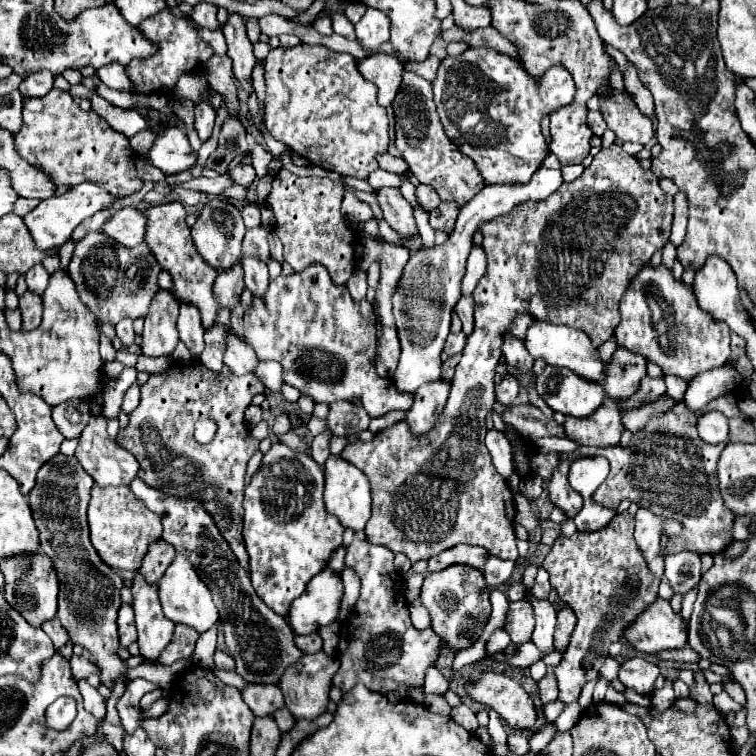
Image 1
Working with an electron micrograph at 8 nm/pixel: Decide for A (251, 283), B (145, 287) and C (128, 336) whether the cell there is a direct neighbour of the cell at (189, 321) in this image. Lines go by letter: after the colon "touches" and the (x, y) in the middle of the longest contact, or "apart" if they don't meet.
A: apart
B: apart
C: apart

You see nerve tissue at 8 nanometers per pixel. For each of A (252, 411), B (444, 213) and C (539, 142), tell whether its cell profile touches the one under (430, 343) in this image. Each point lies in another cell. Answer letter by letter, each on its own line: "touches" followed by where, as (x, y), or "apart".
A: apart
B: touches (455, 222)
C: touches (515, 183)

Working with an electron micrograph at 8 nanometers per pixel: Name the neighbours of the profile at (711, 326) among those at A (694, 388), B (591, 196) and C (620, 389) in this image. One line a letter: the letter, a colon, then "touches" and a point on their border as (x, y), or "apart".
A: touches (719, 366)
B: touches (622, 297)
C: touches (632, 352)

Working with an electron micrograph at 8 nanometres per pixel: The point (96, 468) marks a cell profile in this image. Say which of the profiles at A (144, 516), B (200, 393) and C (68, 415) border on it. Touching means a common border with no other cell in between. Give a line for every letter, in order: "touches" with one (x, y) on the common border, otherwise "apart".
A: touches (110, 485)
B: touches (131, 453)
C: touches (84, 427)

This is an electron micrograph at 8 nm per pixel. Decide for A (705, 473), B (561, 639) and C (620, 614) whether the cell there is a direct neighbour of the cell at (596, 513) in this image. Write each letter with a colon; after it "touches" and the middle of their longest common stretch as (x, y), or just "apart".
A: touches (602, 504)
B: apart
C: touches (599, 528)

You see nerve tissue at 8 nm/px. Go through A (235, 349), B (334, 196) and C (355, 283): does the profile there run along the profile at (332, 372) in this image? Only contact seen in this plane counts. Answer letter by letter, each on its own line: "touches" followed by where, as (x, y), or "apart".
A: touches (252, 348)
B: touches (324, 268)
C: touches (351, 296)

